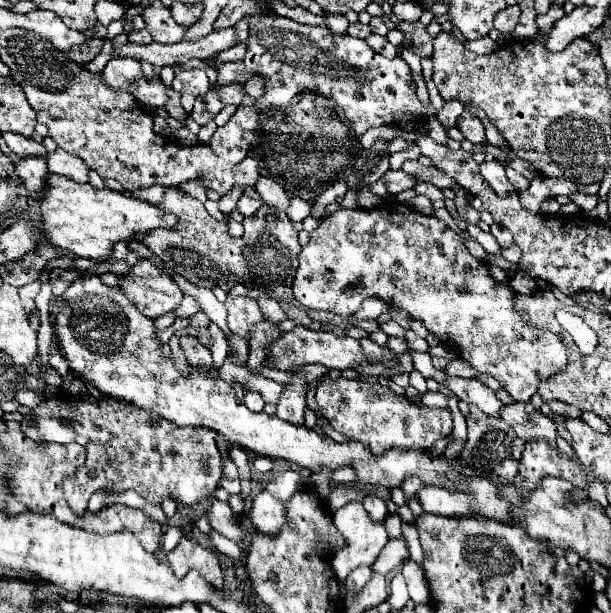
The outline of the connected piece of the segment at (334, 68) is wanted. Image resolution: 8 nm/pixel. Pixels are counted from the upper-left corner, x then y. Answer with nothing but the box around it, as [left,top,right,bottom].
[219,16,465,136]

